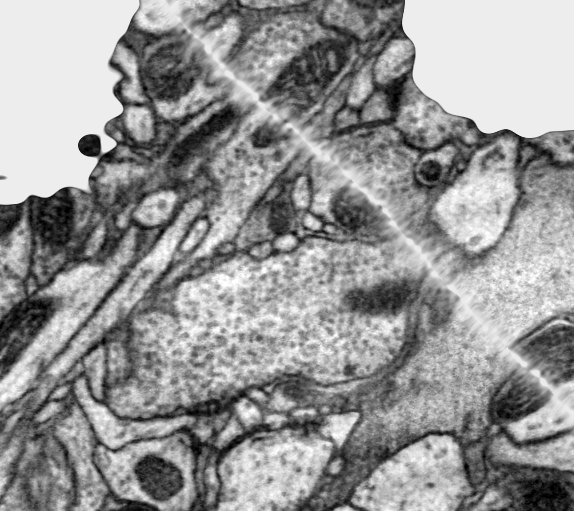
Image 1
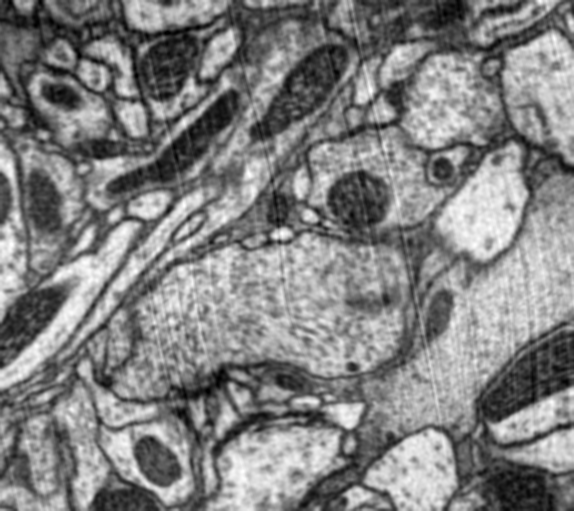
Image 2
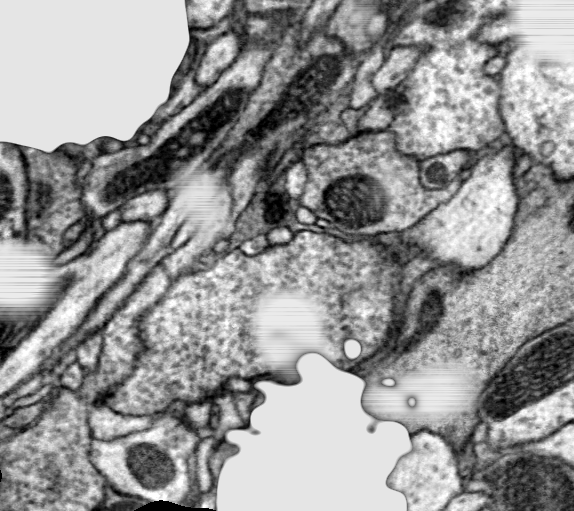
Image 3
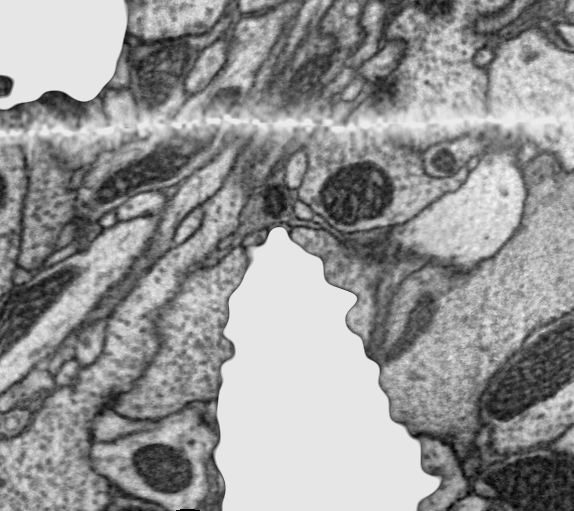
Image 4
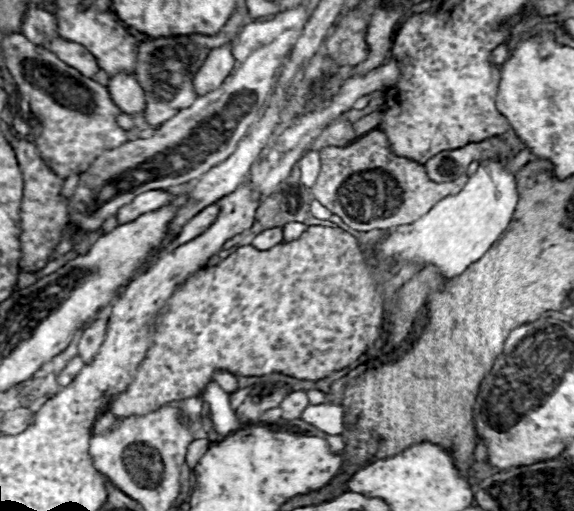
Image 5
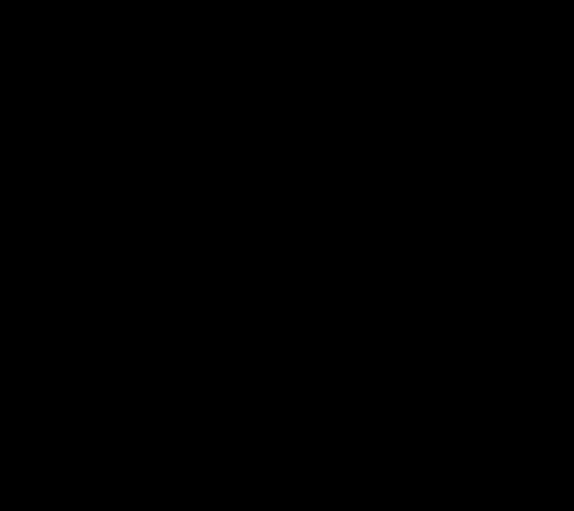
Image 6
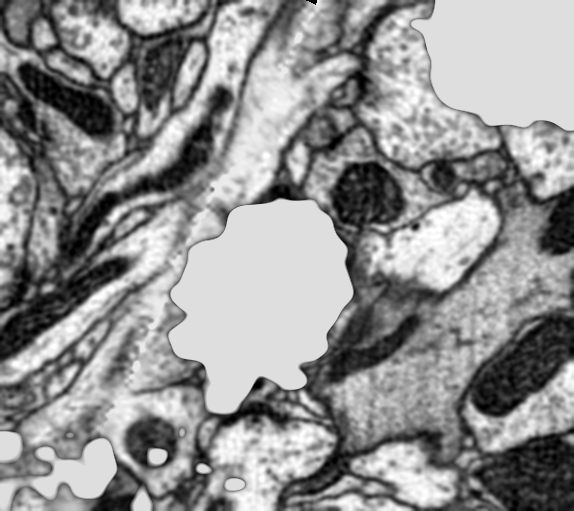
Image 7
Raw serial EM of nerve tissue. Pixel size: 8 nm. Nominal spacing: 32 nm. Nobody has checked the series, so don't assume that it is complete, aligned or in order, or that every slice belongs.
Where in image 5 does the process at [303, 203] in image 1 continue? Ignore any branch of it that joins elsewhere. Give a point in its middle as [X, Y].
[310, 164]

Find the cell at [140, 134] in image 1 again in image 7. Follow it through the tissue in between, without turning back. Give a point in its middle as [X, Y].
[124, 84]

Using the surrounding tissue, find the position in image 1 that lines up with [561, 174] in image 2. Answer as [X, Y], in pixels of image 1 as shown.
[548, 174]

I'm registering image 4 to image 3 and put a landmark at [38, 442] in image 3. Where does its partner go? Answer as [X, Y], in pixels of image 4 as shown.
[32, 447]

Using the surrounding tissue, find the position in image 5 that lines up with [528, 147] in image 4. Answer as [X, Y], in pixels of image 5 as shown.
[528, 151]

